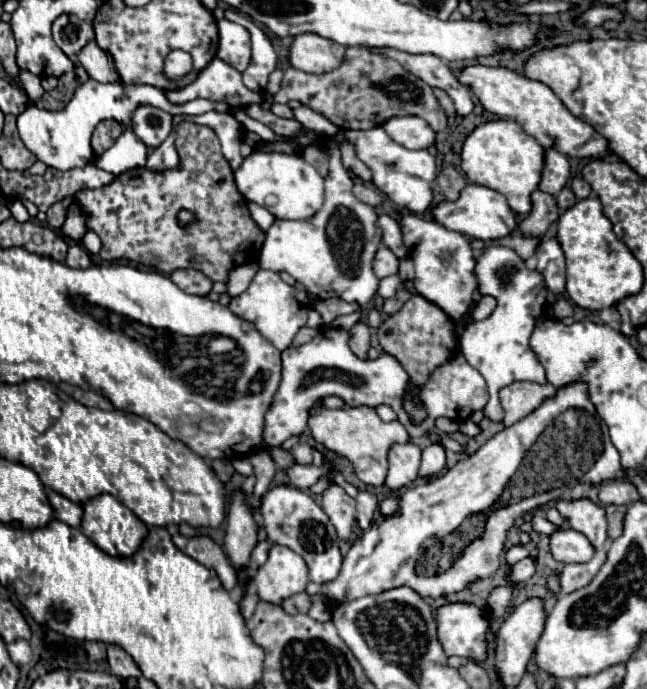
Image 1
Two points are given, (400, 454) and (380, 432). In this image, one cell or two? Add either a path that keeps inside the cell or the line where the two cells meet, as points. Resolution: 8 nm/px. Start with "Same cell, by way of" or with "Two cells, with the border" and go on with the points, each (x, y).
Two cells, with the border (384, 487), (386, 475), (388, 474), (388, 455), (390, 449), (395, 444), (404, 444), (407, 440), (410, 440)

